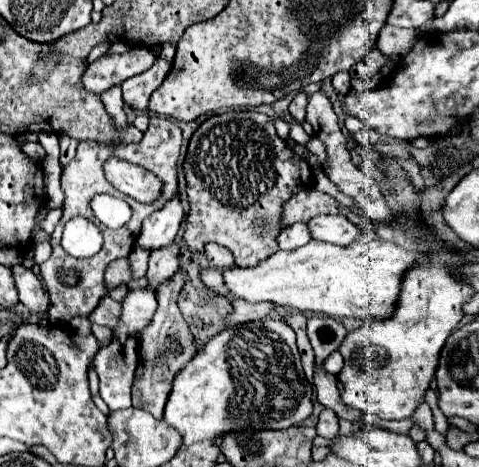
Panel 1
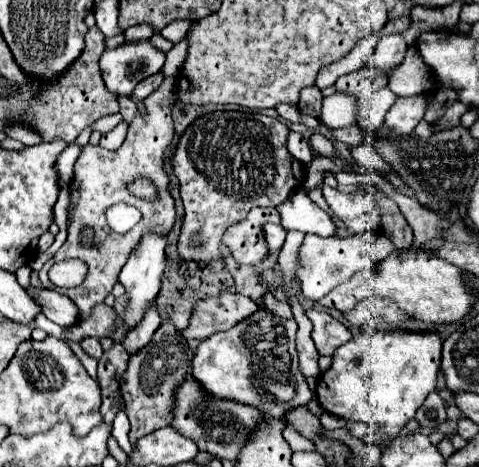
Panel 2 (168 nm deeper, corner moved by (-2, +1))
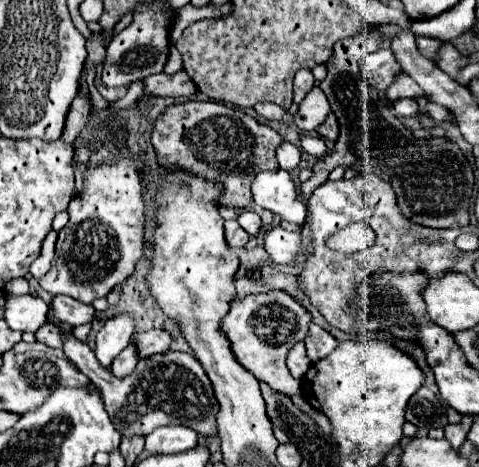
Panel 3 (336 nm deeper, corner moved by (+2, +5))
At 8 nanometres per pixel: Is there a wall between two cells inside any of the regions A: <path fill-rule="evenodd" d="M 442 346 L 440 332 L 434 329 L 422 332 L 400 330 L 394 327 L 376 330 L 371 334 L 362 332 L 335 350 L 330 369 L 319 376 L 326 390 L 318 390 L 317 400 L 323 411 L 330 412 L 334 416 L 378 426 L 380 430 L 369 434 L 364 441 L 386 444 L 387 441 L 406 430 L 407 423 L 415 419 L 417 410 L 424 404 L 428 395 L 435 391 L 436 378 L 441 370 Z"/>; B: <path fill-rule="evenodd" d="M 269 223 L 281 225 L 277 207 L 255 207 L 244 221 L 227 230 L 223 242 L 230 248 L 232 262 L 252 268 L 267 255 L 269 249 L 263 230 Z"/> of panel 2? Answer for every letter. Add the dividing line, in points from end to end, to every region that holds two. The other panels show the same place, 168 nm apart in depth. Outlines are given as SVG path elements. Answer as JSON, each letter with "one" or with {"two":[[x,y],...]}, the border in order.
{"A":"one","B":"one"}

